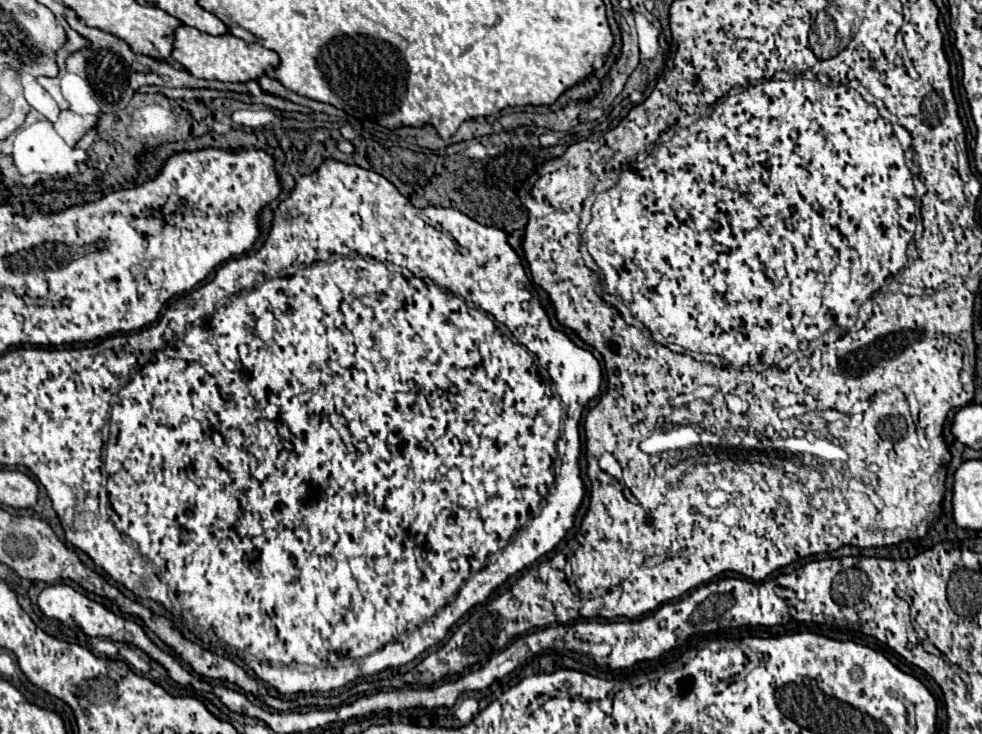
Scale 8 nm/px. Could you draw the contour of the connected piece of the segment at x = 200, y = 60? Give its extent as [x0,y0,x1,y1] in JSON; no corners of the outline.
[173,26,279,82]

